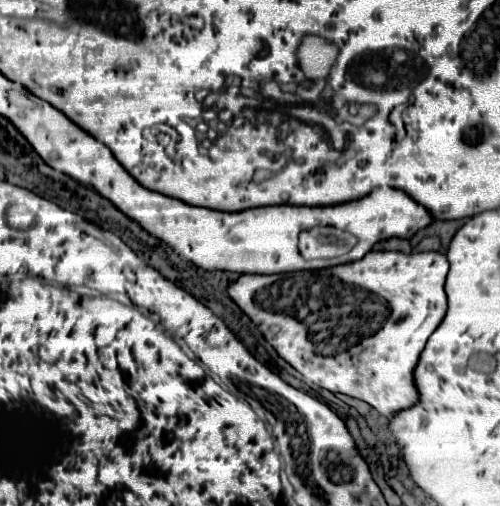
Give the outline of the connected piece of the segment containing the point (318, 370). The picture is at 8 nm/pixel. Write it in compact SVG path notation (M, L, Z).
M370 251L360 261L322 271L242 275L236 283L230 283L228 293L262 331L278 355L302 373L304 379L312 381L320 389L362 399L380 415L392 417L418 401L414 367L418 365L428 337L438 329L446 315L446 273L448 259L438 251L410 255L400 251Z

